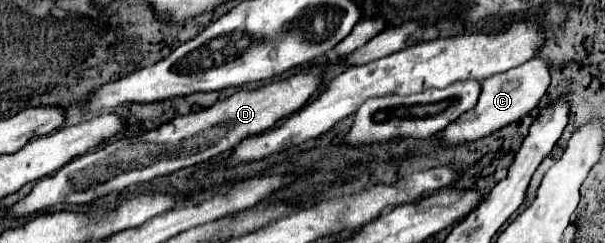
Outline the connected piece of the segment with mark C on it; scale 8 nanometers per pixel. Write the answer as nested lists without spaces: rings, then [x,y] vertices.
[[[530,59],[528,63],[524,63],[520,67],[514,67],[500,75],[492,75],[492,77],[484,79],[478,105],[438,133],[440,145],[456,147],[462,143],[470,143],[470,141],[482,139],[482,137],[506,127],[508,123],[514,123],[516,119],[524,117],[538,105],[538,101],[546,93],[548,85],[550,85],[550,69],[544,63],[544,59]]]

